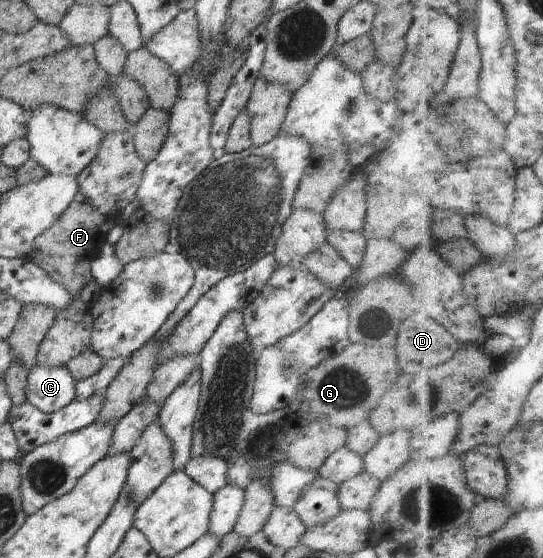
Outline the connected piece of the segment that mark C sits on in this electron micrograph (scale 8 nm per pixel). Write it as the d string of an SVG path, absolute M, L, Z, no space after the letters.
M35 365L28 371L26 402L52 413L77 399L76 380L66 366Z

